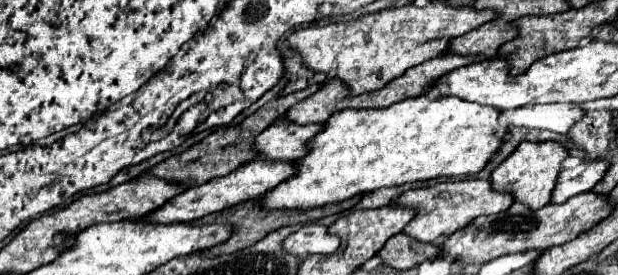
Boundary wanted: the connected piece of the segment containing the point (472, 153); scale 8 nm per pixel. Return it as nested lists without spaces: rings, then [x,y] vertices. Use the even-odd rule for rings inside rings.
[[[415,97],[393,103],[385,109],[337,111],[333,113],[333,117],[329,117],[329,121],[323,123],[323,129],[309,139],[307,153],[295,161],[297,173],[261,195],[261,209],[307,211],[329,203],[341,203],[355,195],[377,191],[383,187],[479,173],[499,149],[507,133],[507,129],[499,125],[497,117],[499,109],[489,109],[487,105],[461,101],[457,97],[445,97],[445,101],[425,101],[425,97]]]

